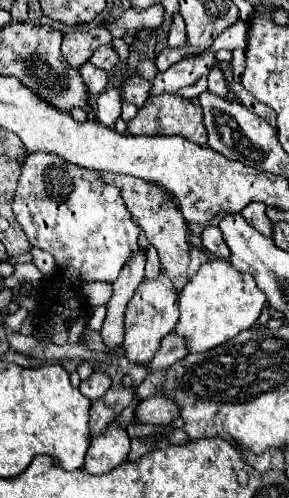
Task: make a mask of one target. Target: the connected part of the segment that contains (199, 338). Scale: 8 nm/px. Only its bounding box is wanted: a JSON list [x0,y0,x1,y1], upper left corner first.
[175,259,267,353]

